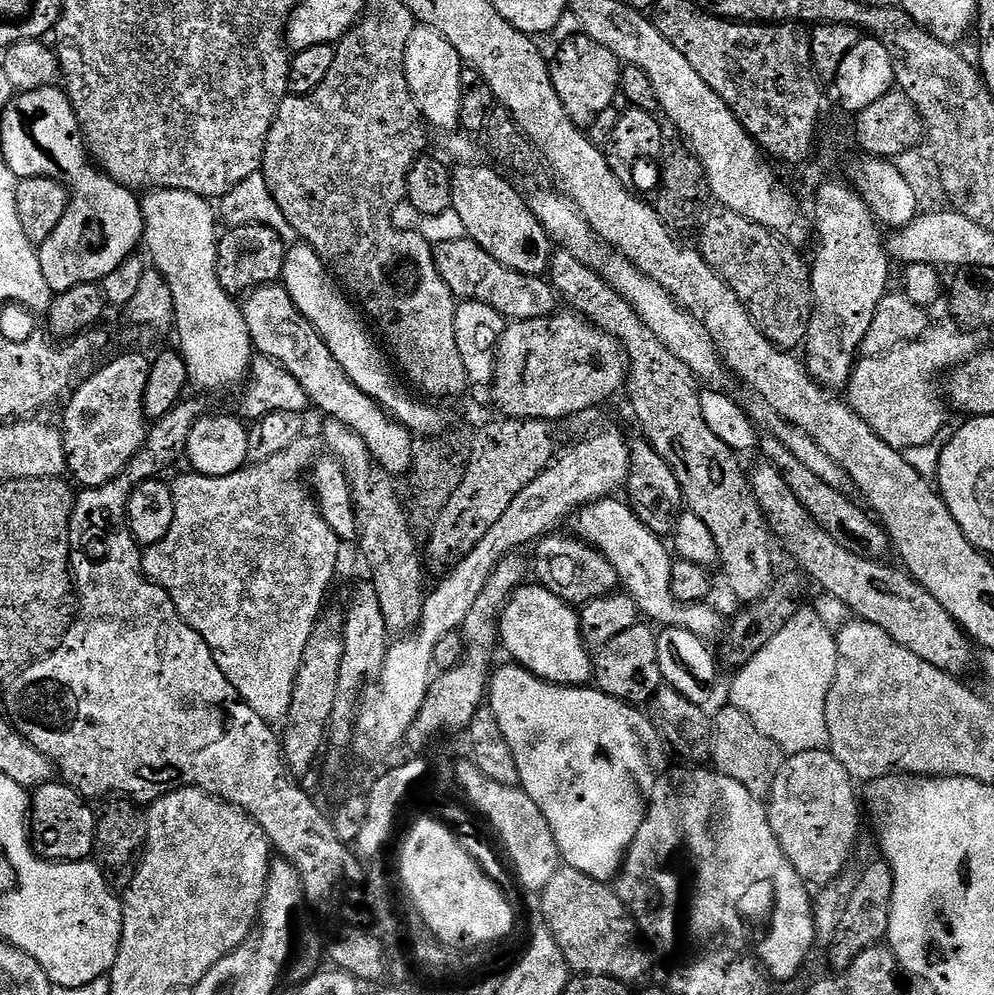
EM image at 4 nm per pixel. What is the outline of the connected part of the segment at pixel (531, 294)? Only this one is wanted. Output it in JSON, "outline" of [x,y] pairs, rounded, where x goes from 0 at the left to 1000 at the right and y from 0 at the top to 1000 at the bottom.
{"outline":[[[470,239],[445,242],[436,248],[435,258],[441,275],[449,283],[449,287],[453,287],[455,296],[464,303],[489,304],[489,308],[497,308],[501,316],[515,324],[554,318],[560,313],[560,290],[547,277],[525,275],[516,269],[505,267],[505,263],[493,259],[493,255],[489,255],[489,251],[481,247],[481,243]]]}

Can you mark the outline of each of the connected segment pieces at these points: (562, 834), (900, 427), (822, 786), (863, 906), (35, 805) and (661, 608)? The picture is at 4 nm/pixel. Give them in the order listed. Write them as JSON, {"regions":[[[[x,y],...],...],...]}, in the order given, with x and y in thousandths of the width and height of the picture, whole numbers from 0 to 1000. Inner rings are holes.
{"regions":[[[[514,669],[515,671],[503,671],[500,670],[498,672],[497,678],[493,683],[493,690],[491,692],[491,697],[489,701],[490,711],[493,712],[497,719],[499,719],[501,730],[504,731],[505,739],[509,742],[509,746],[512,747],[513,755],[516,758],[517,765],[520,766],[521,770],[521,778],[523,779],[522,791],[527,794],[529,798],[533,800],[541,808],[541,813],[545,814],[545,818],[549,820],[549,824],[553,828],[554,834],[556,834],[557,845],[560,846],[561,854],[563,855],[564,865],[570,871],[576,872],[577,874],[581,874],[586,878],[590,878],[594,882],[598,882],[599,884],[607,884],[609,886],[615,885],[617,881],[623,877],[627,866],[628,861],[632,858],[632,852],[638,846],[638,842],[642,838],[642,830],[646,830],[646,826],[648,825],[648,821],[652,815],[652,801],[656,799],[656,791],[660,789],[660,785],[662,783],[662,775],[660,776],[660,763],[664,760],[664,752],[666,753],[666,743],[663,737],[660,736],[659,730],[655,727],[652,720],[649,719],[647,715],[643,711],[631,708],[629,704],[623,704],[622,702],[618,702],[614,697],[610,697],[609,695],[605,695],[603,691],[599,689],[585,689],[581,691],[566,691],[563,687],[552,687],[550,683],[543,683],[539,678],[535,675],[530,675],[528,671],[522,669]]],[[[935,329],[928,340],[910,345],[892,357],[862,361],[861,369],[857,372],[857,381],[851,387],[852,405],[881,433],[883,440],[887,440],[887,444],[897,450],[908,452],[939,445],[943,441],[942,437],[950,430],[950,406],[942,395],[942,381],[949,370],[959,369],[958,362],[969,364],[983,357],[983,354],[980,339],[973,338],[962,330]]],[[[828,752],[794,759],[785,769],[785,779],[771,804],[775,834],[779,834],[783,850],[787,850],[801,877],[814,889],[836,889],[833,887],[852,870],[857,860],[865,836],[866,812],[862,793],[860,796],[857,791],[859,785],[851,770]]],[[[882,862],[869,876],[869,881],[861,888],[847,909],[845,926],[841,936],[836,938],[837,950],[833,953],[833,965],[839,972],[851,975],[867,959],[867,955],[886,948],[893,940],[895,911],[899,896],[899,878],[892,864]]],[[[49,786],[30,800],[30,843],[43,864],[88,864],[97,851],[97,821],[90,805],[63,786]]],[[[609,501],[588,508],[574,524],[575,535],[593,550],[600,551],[614,565],[623,579],[623,590],[638,601],[644,610],[645,620],[653,624],[661,623],[668,631],[694,633],[694,637],[702,637],[702,641],[709,645],[723,644],[729,638],[730,623],[715,611],[715,606],[687,607],[678,601],[674,593],[678,559],[673,548],[668,548],[669,544],[640,520],[635,507],[620,502]]]]}

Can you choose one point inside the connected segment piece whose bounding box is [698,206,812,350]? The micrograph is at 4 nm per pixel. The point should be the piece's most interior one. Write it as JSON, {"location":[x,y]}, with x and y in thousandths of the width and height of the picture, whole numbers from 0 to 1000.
{"location":[779,284]}

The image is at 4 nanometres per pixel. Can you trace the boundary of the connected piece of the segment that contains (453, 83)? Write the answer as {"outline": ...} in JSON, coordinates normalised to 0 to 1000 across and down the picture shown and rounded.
{"outline":[[[434,26],[415,28],[406,47],[406,73],[410,79],[410,88],[414,91],[414,99],[432,126],[435,124],[439,129],[455,129],[459,124],[464,124],[463,68],[463,55],[449,37]]]}

